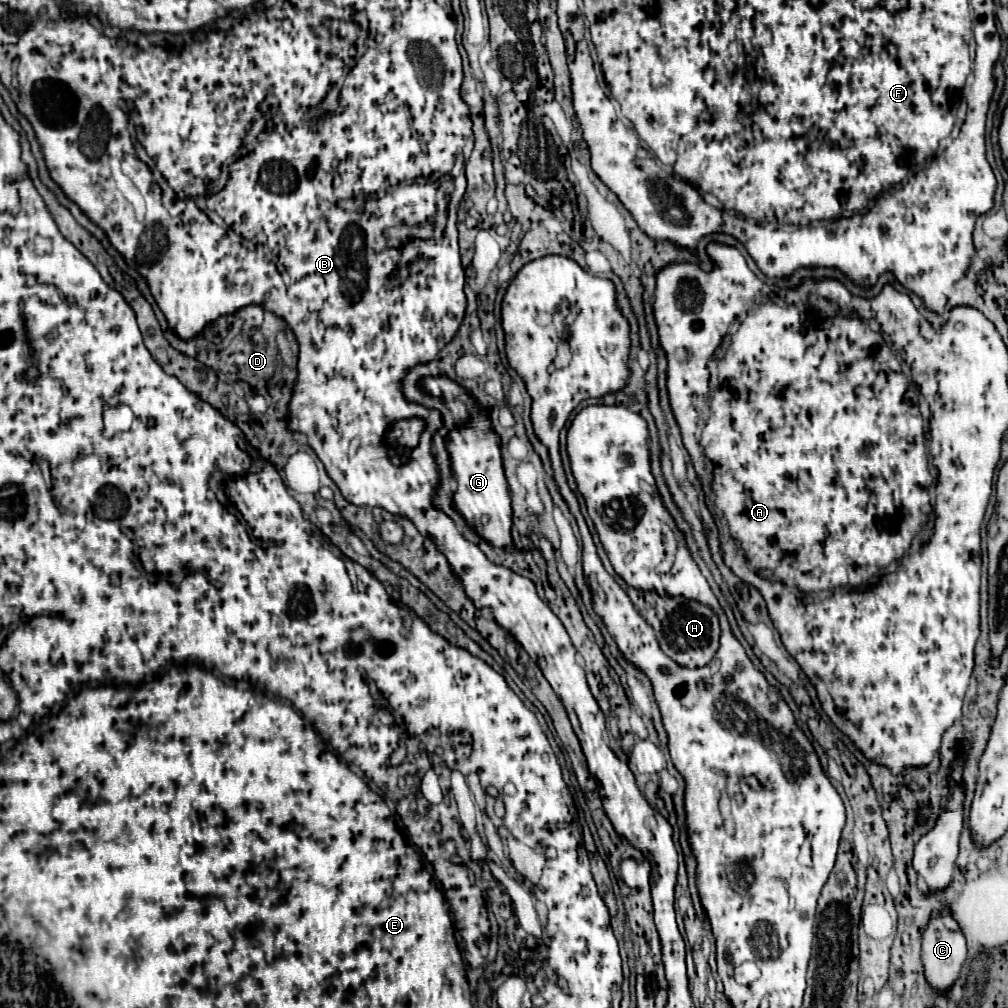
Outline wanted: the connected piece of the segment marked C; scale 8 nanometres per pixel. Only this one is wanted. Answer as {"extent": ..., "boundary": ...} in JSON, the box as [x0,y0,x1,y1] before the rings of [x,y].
{"extent":[922,910,966,994],"boundary":[[[944,910],[940,916],[934,916],[922,936],[922,962],[924,962],[924,976],[930,988],[938,994],[950,992],[956,976],[960,976],[960,968],[966,960],[966,940],[958,926],[958,922],[950,916],[950,910]]]}

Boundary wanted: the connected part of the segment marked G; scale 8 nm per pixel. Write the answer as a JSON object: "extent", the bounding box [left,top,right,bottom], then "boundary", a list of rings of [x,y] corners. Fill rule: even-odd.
{"extent":[422,376,512,548],"boundary":[[[446,376],[438,378],[424,378],[422,386],[428,394],[440,396],[446,402],[458,398],[468,406],[470,420],[464,428],[452,430],[448,434],[448,452],[452,460],[452,470],[458,480],[458,488],[454,492],[454,506],[456,510],[478,530],[478,534],[488,540],[496,548],[504,548],[512,544],[510,528],[512,528],[512,508],[510,508],[510,492],[506,486],[504,478],[504,468],[502,468],[502,456],[500,456],[500,438],[498,434],[490,428],[490,420],[486,416],[486,410],[476,404],[476,400],[456,382],[452,382]],[[482,514],[490,516],[490,522],[480,526],[478,518]]]}

